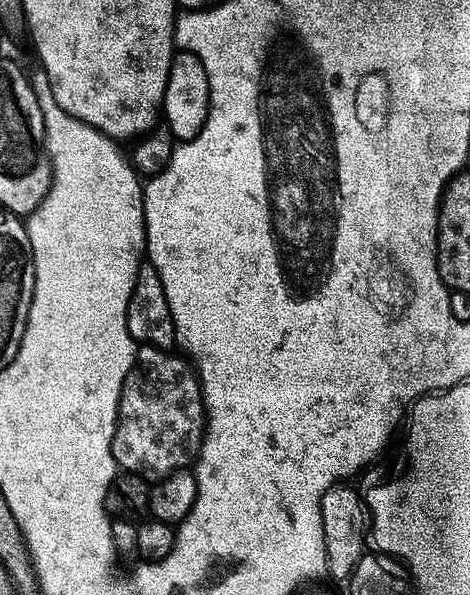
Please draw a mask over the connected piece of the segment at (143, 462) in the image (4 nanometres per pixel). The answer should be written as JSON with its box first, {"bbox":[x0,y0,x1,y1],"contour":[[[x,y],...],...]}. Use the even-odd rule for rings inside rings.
{"bbox":[113,345,205,480],"contour":[[[142,345],[137,351],[136,362],[131,367],[125,383],[122,384],[121,401],[118,404],[117,410],[117,427],[113,434],[113,461],[122,471],[141,474],[142,477],[148,480],[156,480],[165,478],[171,472],[176,470],[184,470],[196,459],[197,454],[201,451],[201,439],[205,437],[205,419],[200,416],[200,407],[197,401],[197,390],[193,384],[193,378],[189,372],[182,366],[180,357],[168,350],[158,350],[156,346]]]}

